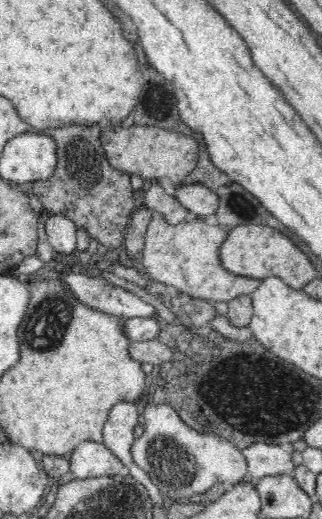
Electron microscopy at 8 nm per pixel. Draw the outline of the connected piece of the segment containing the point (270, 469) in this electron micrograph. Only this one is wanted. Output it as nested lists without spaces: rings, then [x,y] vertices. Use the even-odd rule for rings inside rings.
[[[240,445],[243,456],[247,458],[249,479],[261,479],[265,475],[294,475],[295,465],[287,446]]]

